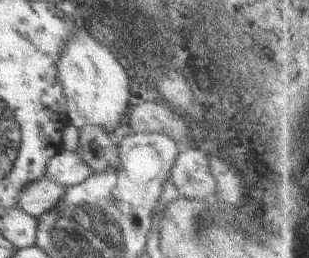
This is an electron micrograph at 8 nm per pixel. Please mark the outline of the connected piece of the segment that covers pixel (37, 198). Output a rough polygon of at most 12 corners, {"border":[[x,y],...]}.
{"border":[[43,178],[22,190],[17,206],[37,219],[58,207],[65,186]]}

